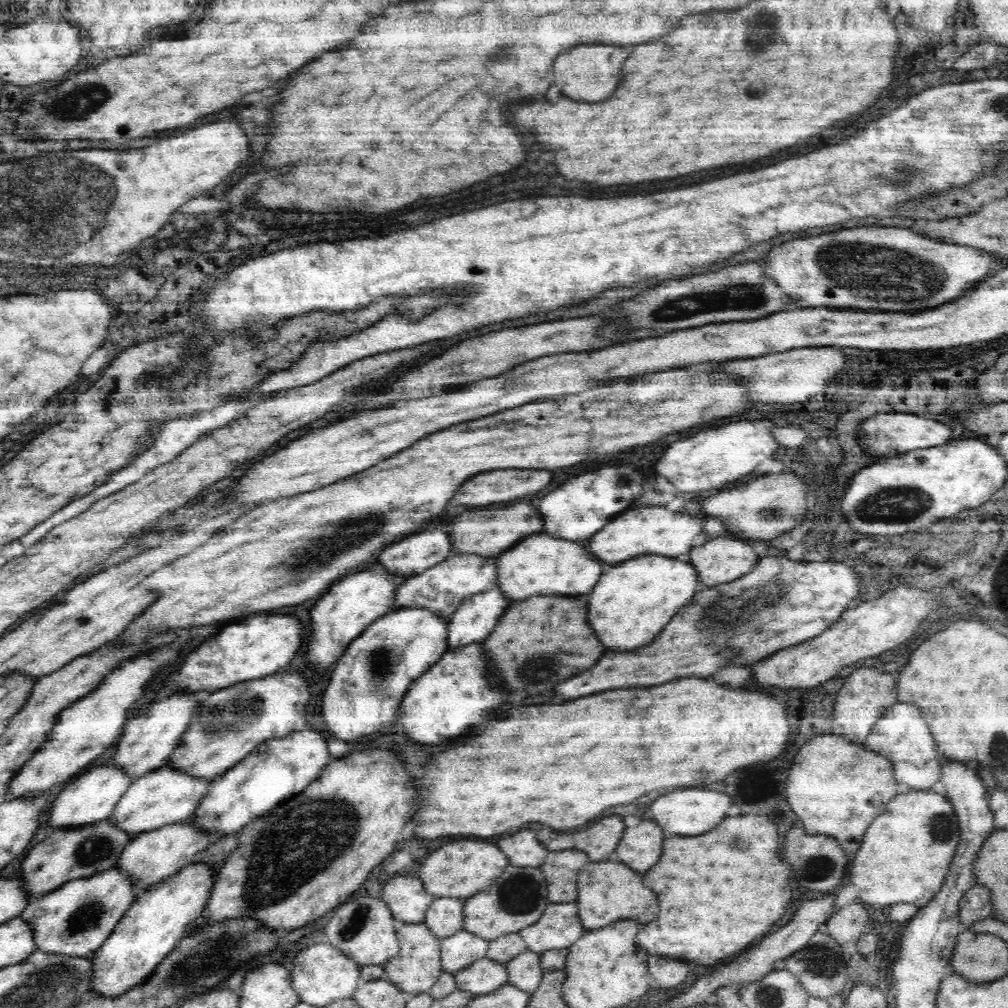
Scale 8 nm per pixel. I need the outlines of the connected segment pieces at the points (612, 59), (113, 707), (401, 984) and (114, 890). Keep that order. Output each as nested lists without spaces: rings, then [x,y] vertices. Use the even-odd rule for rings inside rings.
[[[582,44],[576,48],[570,48],[566,54],[560,54],[554,62],[554,78],[556,86],[564,92],[564,96],[578,98],[582,102],[598,102],[608,98],[614,88],[620,82],[620,68],[624,66],[624,60],[628,58],[628,52],[620,46],[602,46],[602,44]]]
[[[170,645],[150,649],[146,654],[122,661],[112,673],[107,674],[102,683],[96,686],[86,697],[66,708],[54,724],[49,740],[42,744],[42,749],[22,768],[10,782],[8,798],[30,798],[48,792],[51,786],[59,782],[67,783],[79,776],[93,760],[102,756],[106,750],[118,742],[128,720],[128,710],[134,702],[142,698],[146,686],[160,674],[162,668],[176,668],[180,651]]]
[[[398,923],[396,937],[400,941],[400,950],[394,958],[384,965],[387,980],[407,994],[426,993],[438,982],[442,974],[440,939],[426,926],[426,923]]]
[[[112,867],[88,878],[65,882],[52,892],[30,898],[20,917],[34,931],[38,950],[92,961],[94,952],[112,934],[138,895],[136,883],[122,869]]]

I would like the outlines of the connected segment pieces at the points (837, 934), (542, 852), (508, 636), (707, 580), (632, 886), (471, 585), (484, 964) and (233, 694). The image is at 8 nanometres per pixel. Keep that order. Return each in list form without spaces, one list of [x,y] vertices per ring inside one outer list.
[[[858,898],[827,920],[827,932],[839,944],[856,945],[859,936],[866,932],[867,922],[868,911],[864,908],[864,902]]]
[[[522,830],[512,838],[500,840],[498,846],[510,858],[512,866],[540,867],[548,854],[548,850],[538,842],[534,830]]]
[[[562,596],[528,597],[524,602],[513,602],[481,646],[494,672],[502,678],[502,686],[512,692],[526,690],[528,694],[538,694],[588,670],[604,654],[604,646],[588,624],[586,602]]]
[[[734,536],[700,542],[690,552],[690,562],[706,587],[722,585],[748,574],[761,559],[750,543]]]
[[[618,862],[586,864],[578,874],[578,908],[584,928],[596,930],[622,918],[630,918],[642,924],[654,920],[658,914],[656,894],[648,888],[644,890],[642,888],[644,888],[642,876],[636,874],[632,868],[628,868],[626,864]]]
[[[453,554],[424,572],[408,576],[405,583],[396,587],[397,608],[426,607],[449,620],[464,599],[498,587],[498,567],[493,558],[476,554]]]
[[[488,957],[473,962],[471,966],[454,972],[456,988],[475,995],[494,992],[500,986],[508,984],[508,969]]]
[[[300,672],[272,674],[240,682],[203,696],[197,718],[182,734],[180,745],[166,765],[196,778],[213,780],[236,766],[264,742],[288,736],[300,727],[310,700],[309,678]]]

